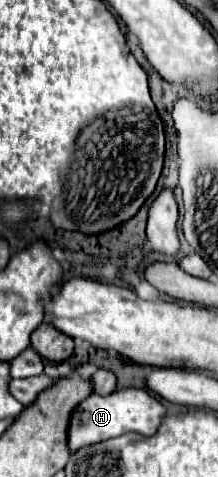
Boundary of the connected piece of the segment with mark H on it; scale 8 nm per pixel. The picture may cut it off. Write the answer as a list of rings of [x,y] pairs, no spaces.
[[[129,387],[129,389],[109,393],[105,397],[93,393],[87,399],[83,399],[71,411],[71,419],[69,419],[69,427],[67,427],[69,451],[75,453],[75,451],[79,451],[83,447],[89,447],[89,445],[119,437],[119,435],[129,433],[129,431],[155,433],[163,415],[165,415],[165,407],[147,389]]]

